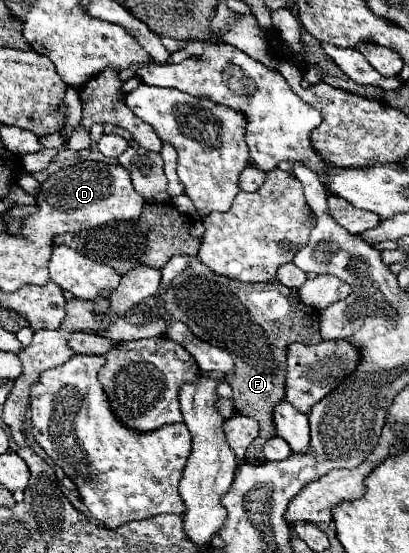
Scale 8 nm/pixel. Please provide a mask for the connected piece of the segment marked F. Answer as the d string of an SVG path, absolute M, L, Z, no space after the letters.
M200 261L190 265L172 281L164 295L164 307L174 319L186 323L206 343L220 349L226 347L234 357L236 371L226 377L234 391L234 407L240 415L254 417L260 425L260 437L248 447L244 459L252 465L264 463L264 443L276 435L274 405L284 399L286 349L290 343L322 341L318 331L318 311L304 305L298 291L282 285L278 279L266 283L242 283L216 275Z

